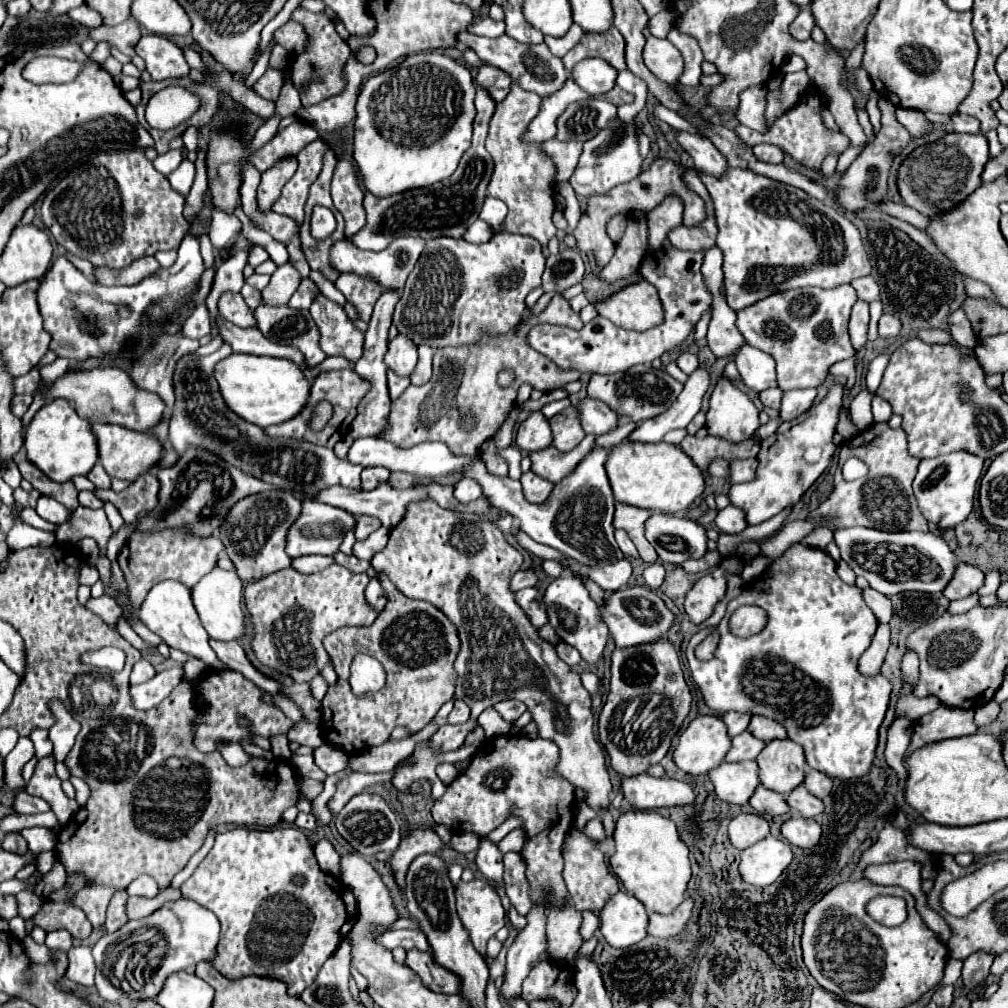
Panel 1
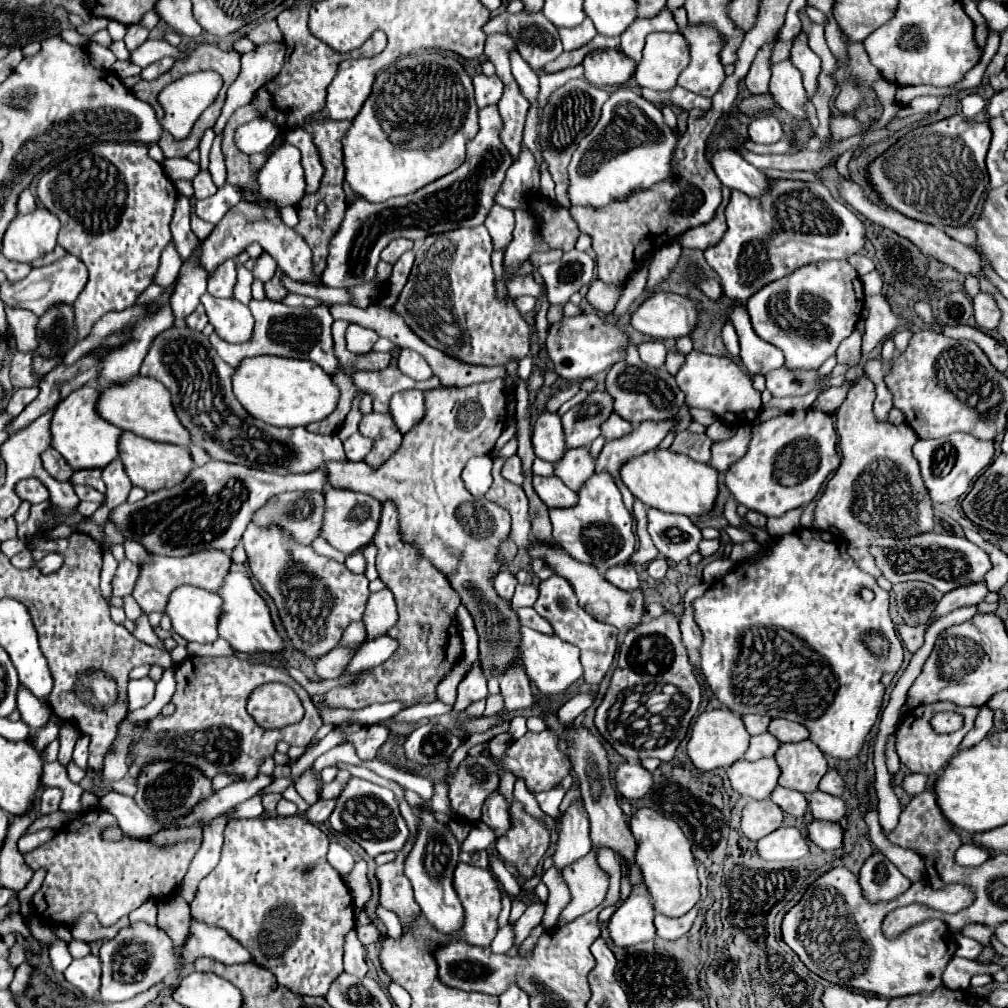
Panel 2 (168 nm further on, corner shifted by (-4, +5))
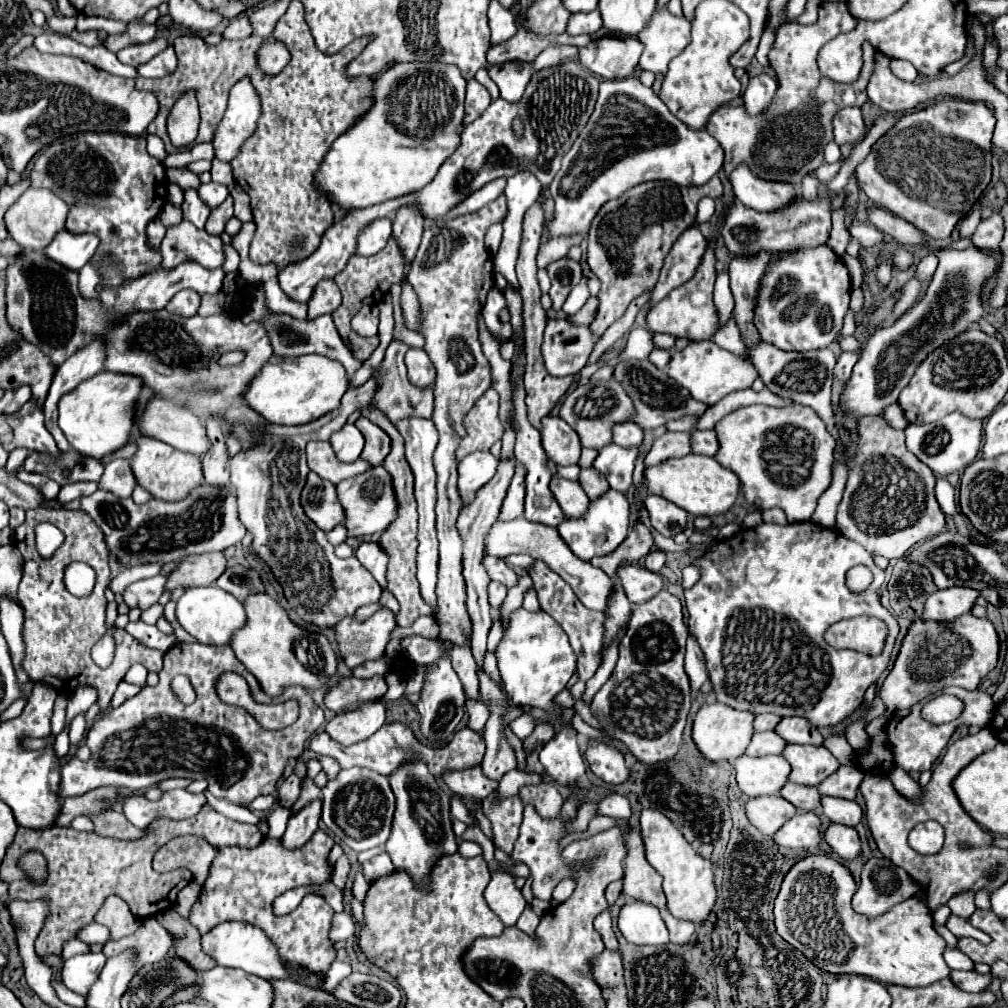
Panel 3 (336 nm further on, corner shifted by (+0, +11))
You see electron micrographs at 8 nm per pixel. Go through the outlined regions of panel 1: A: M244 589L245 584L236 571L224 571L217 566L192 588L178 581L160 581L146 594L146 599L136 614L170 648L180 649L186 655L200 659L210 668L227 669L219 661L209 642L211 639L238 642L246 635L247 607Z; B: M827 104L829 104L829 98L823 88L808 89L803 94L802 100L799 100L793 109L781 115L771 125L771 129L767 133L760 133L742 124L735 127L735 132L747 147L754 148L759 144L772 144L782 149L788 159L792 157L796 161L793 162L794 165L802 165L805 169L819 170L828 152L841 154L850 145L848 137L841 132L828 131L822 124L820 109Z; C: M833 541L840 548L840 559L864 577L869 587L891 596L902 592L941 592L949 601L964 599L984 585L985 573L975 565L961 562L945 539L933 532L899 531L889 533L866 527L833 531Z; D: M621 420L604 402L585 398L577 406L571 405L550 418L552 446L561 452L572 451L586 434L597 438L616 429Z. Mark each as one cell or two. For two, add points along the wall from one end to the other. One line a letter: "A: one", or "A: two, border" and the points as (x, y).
A: two, border (191, 588), (190, 596), (193, 607), (197, 612), (201, 625), (211, 638)
B: one
C: two, border (960, 561), (954, 569), (949, 583), (941, 592)
D: two, border (577, 406), (578, 419), (581, 427), (587, 433)

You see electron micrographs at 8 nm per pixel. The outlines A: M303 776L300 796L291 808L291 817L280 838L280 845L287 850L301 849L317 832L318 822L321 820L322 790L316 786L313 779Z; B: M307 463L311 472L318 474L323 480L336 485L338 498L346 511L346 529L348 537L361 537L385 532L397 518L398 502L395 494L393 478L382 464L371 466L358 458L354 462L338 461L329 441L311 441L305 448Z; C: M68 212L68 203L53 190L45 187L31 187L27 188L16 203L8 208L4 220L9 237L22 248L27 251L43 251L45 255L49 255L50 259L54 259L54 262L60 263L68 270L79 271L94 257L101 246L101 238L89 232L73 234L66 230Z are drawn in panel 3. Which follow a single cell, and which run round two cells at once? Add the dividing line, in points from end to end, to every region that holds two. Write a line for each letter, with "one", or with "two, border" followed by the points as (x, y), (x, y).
A: two, border (320, 799), (317, 798), (310, 801), (291, 816)
B: two, border (372, 467), (342, 479), (336, 485)
C: two, border (64, 229), (53, 239), (43, 250)

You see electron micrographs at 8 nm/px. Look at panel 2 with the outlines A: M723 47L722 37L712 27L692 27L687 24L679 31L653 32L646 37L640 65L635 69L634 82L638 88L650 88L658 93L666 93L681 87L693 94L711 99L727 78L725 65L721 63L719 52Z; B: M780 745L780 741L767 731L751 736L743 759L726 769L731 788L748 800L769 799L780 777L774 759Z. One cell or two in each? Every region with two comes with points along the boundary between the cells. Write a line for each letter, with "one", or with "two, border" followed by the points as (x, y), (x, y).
A: two, border (680, 30), (689, 44), (690, 61), (677, 78), (679, 86)
B: two, border (773, 757), (765, 756), (754, 760), (743, 759)

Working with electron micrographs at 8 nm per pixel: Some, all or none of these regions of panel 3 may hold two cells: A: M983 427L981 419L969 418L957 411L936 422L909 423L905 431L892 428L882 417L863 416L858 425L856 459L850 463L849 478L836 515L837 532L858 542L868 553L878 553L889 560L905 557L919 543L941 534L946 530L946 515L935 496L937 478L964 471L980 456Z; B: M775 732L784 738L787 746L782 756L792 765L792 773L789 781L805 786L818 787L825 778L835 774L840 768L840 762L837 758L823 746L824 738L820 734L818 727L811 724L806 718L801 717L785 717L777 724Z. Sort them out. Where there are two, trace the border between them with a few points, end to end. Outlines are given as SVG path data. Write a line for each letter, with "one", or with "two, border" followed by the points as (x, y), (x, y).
A: two, border (905, 431), (904, 441), (907, 448), (923, 461), (937, 477)
B: two, border (787, 743), (805, 744), (822, 746)

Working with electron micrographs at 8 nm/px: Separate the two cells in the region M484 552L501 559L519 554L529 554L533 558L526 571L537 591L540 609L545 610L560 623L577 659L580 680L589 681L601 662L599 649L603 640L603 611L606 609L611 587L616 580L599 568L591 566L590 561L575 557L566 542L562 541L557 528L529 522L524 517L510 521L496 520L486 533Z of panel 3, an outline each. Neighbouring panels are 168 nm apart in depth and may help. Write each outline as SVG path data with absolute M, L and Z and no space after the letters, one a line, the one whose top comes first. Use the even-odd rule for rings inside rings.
M524 517L510 521L496 520L486 533L484 552L491 557L505 559L506 556L529 554L533 559L541 559L550 565L563 580L572 587L572 591L586 609L603 612L606 609L607 599L611 594L611 587L615 579L610 578L602 570L591 566L590 561L583 561L571 553L570 547L562 541L557 528L535 522L529 522Z
M533 559L526 571L537 591L540 609L545 610L556 622L559 622L569 638L572 651L574 651L577 659L577 671L580 680L589 681L601 662L599 649L603 640L603 612L586 609L586 606L582 605L582 602L572 591L572 587L543 560Z

